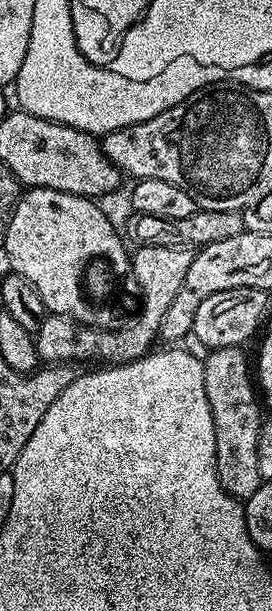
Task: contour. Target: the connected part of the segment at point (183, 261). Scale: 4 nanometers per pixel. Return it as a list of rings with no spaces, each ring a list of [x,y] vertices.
[[[139,245],[131,253],[131,271],[135,275],[135,281],[139,285],[141,304],[137,310],[137,316],[128,320],[119,329],[92,329],[81,327],[78,321],[72,317],[57,317],[48,315],[45,323],[41,323],[39,332],[35,334],[37,351],[40,358],[47,363],[80,363],[79,361],[99,361],[100,366],[128,365],[152,352],[153,346],[159,341],[159,328],[161,321],[165,319],[165,313],[169,311],[169,303],[177,299],[177,291],[181,291],[181,283],[185,283],[185,275],[189,275],[189,267],[193,263],[195,253],[187,247],[157,247],[156,245]]]

